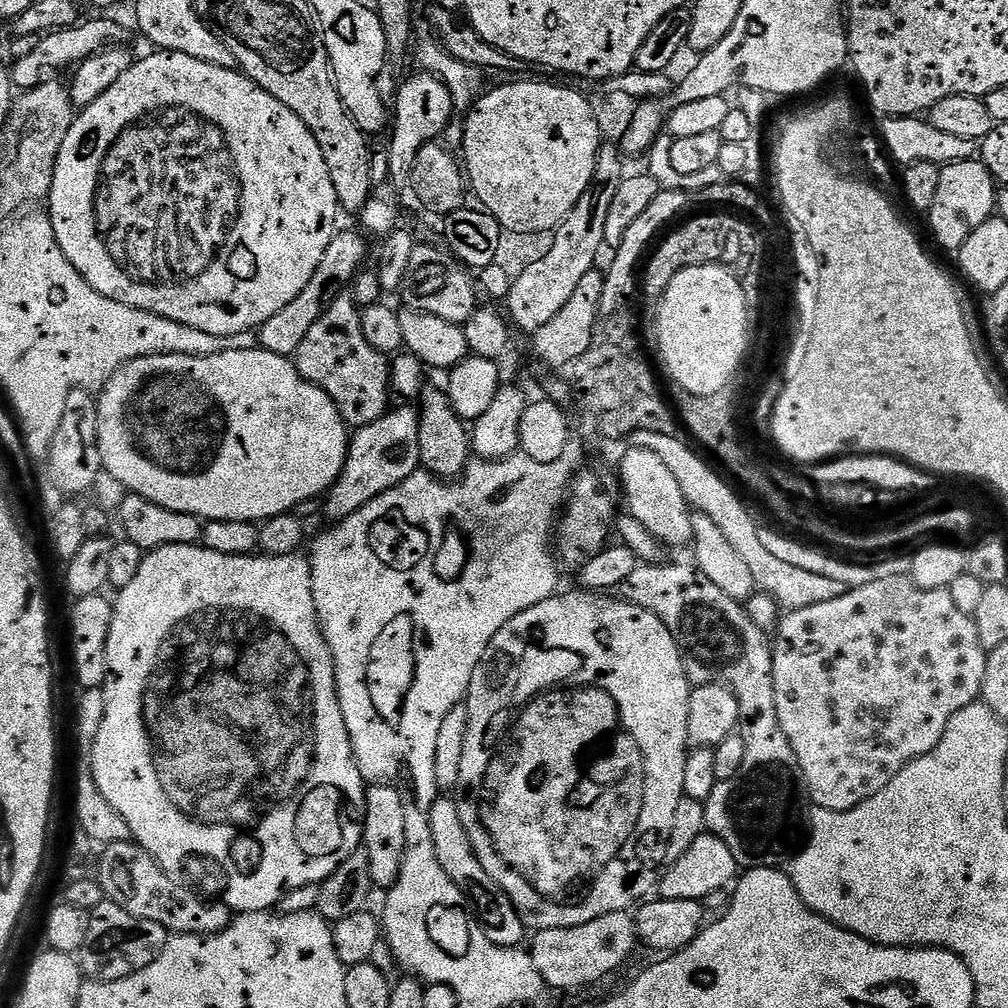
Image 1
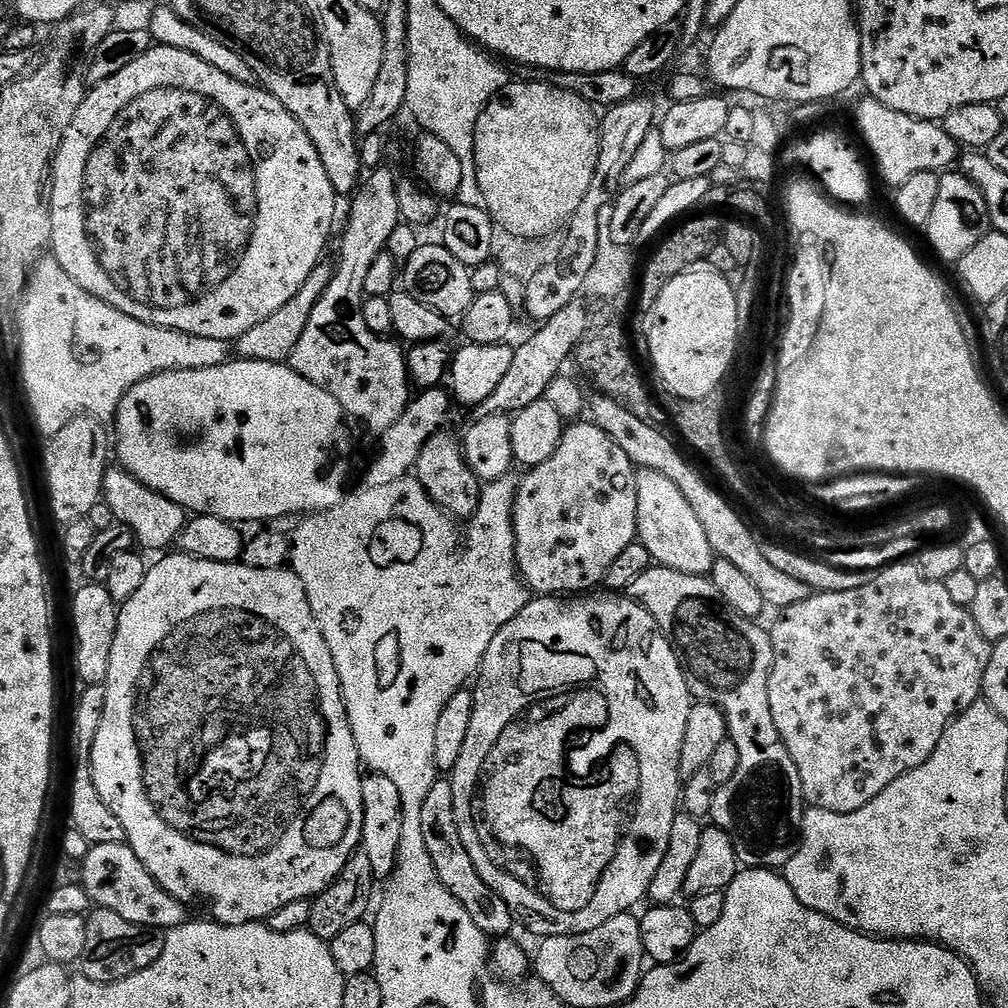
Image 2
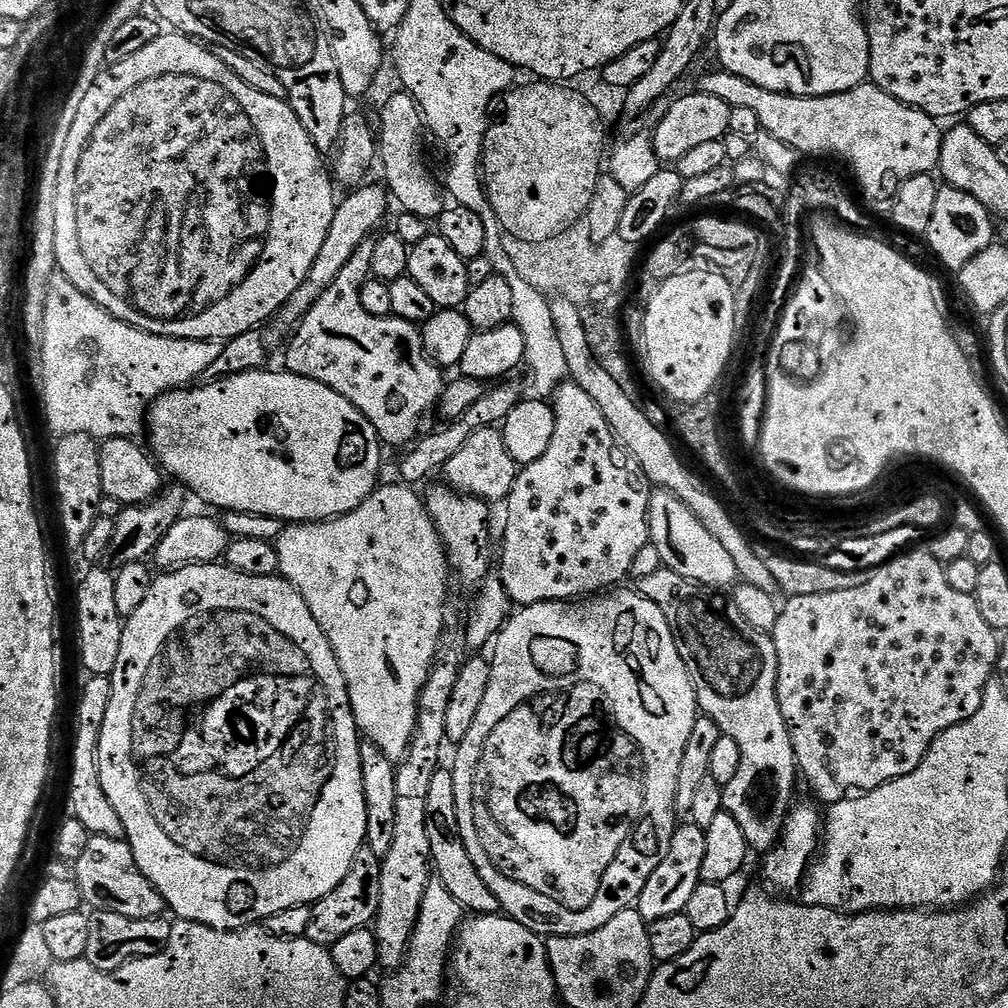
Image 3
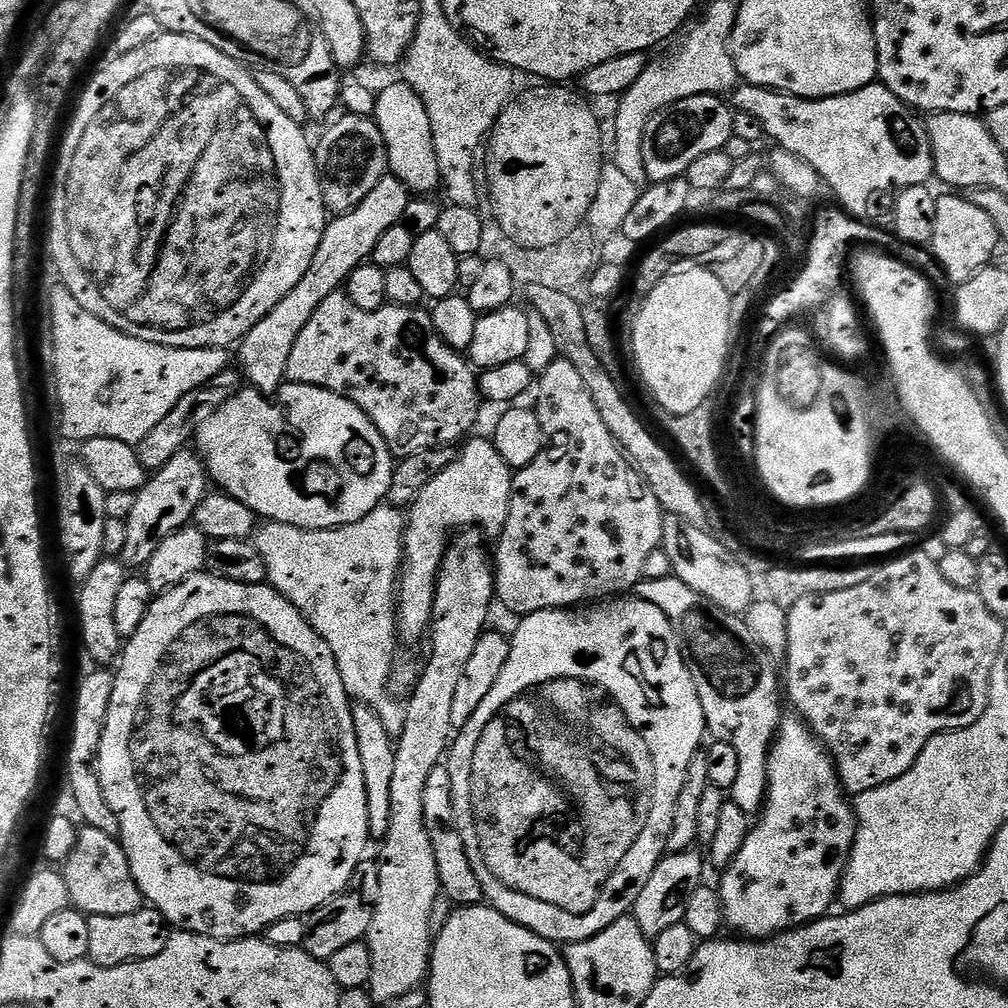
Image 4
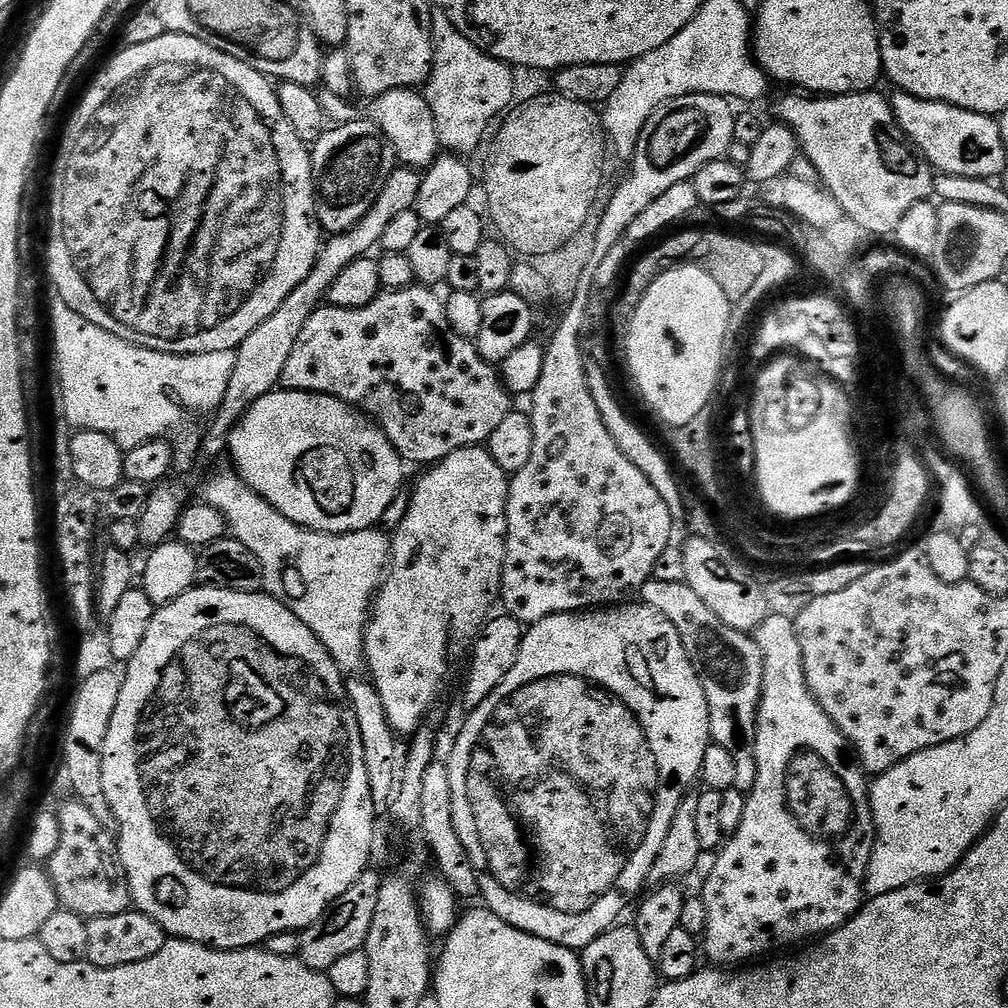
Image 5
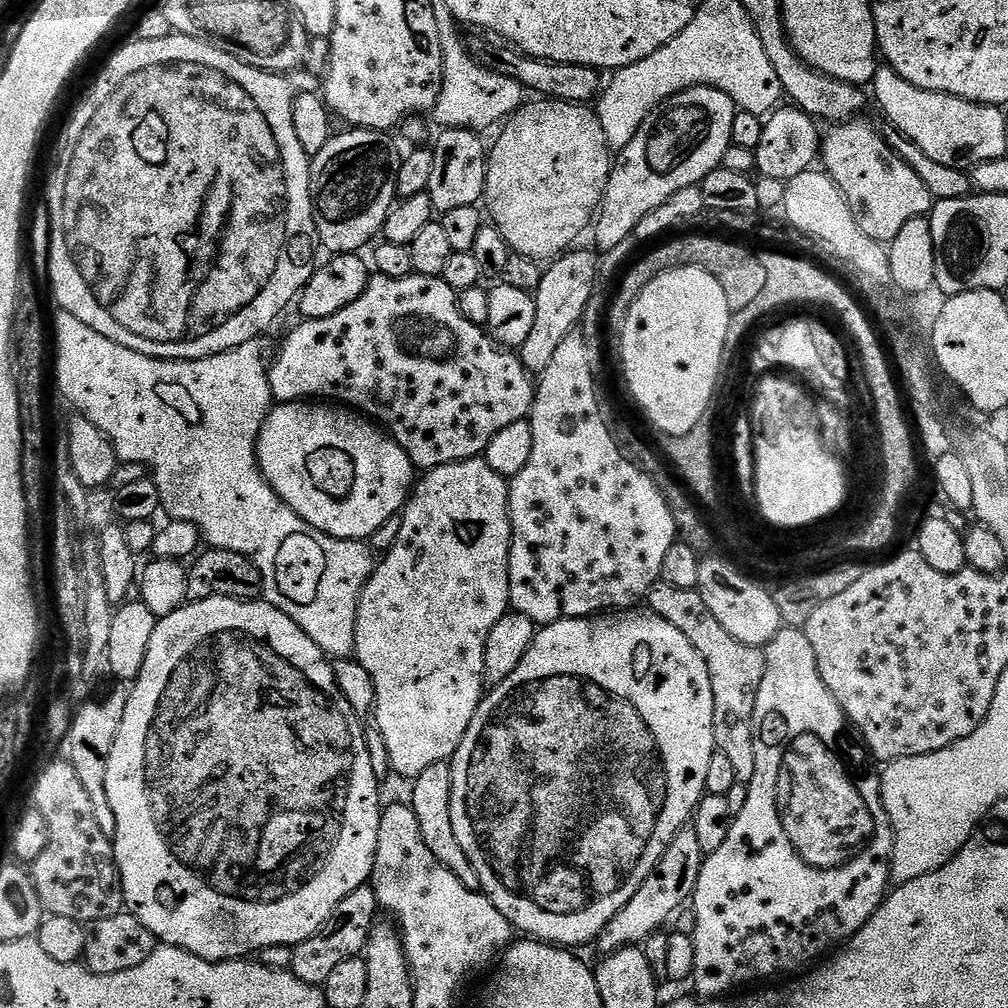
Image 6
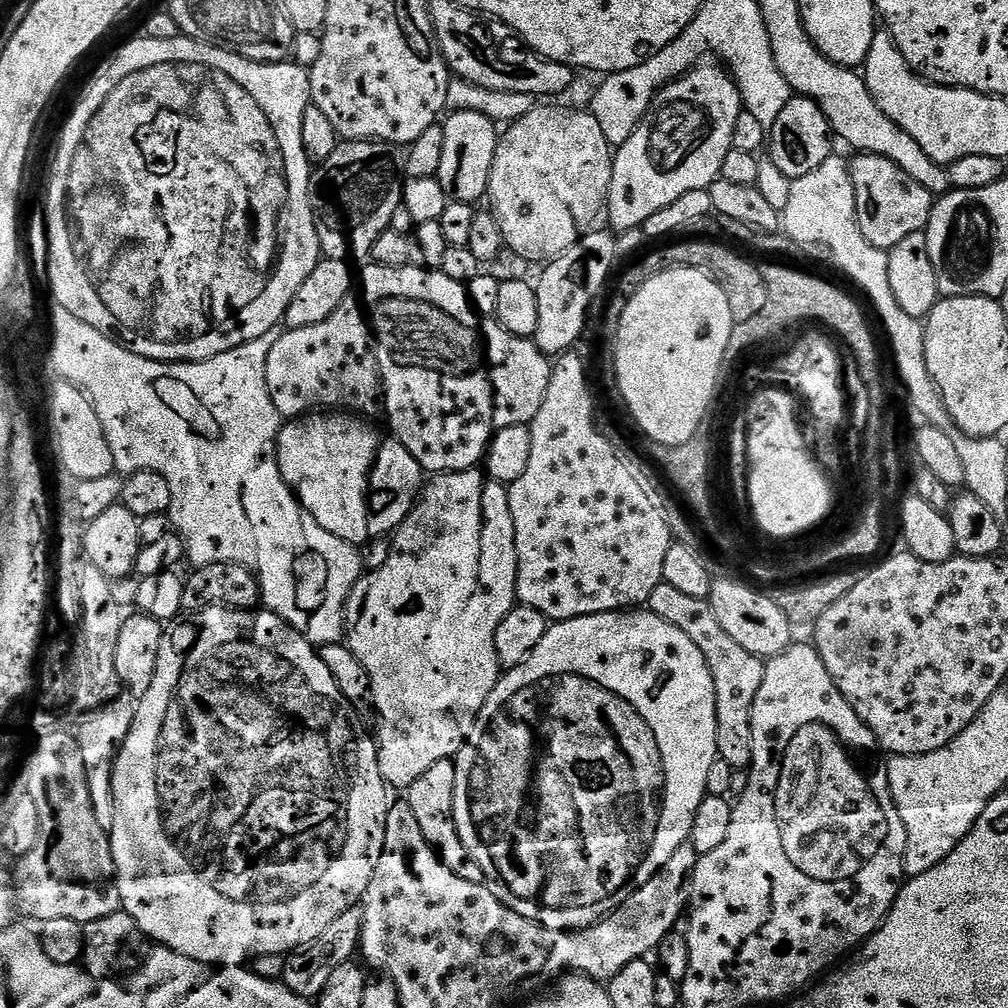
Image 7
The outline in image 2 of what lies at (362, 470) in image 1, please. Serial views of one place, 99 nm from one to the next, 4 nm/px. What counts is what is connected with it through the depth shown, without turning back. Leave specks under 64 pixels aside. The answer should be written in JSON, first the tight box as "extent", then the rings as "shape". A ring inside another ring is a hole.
{"extent":[363,387,454,488],"shape":[[[443,387],[423,389],[409,403],[402,418],[398,418],[398,422],[394,422],[394,426],[390,426],[390,430],[386,430],[379,437],[380,445],[368,464],[368,473],[365,474],[363,483],[369,488],[387,486],[389,482],[398,482],[409,475],[416,467],[416,459],[424,443],[445,427],[444,415],[451,408],[454,408],[453,397]]]}

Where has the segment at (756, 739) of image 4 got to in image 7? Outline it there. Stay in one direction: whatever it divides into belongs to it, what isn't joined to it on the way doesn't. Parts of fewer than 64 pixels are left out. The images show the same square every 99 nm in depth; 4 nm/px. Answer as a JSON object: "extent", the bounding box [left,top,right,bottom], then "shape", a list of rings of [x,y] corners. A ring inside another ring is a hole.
{"extent":[646,583,765,770],"shape":[[[662,583],[654,586],[654,594],[650,594],[646,608],[658,618],[670,622],[670,626],[678,626],[678,630],[702,650],[702,658],[706,658],[706,666],[710,666],[714,678],[717,757],[733,770],[751,769],[752,711],[754,698],[758,698],[758,690],[764,681],[765,661],[750,654],[750,650],[742,650],[742,646],[722,630],[722,622],[718,622],[708,600],[690,598],[690,594],[681,594],[675,586]]]}

